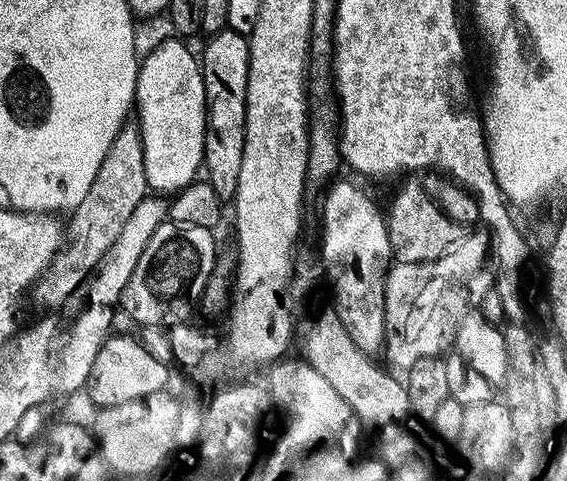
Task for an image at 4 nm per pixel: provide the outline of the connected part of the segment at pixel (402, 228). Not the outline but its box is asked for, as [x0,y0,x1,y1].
[387,185,459,265]

